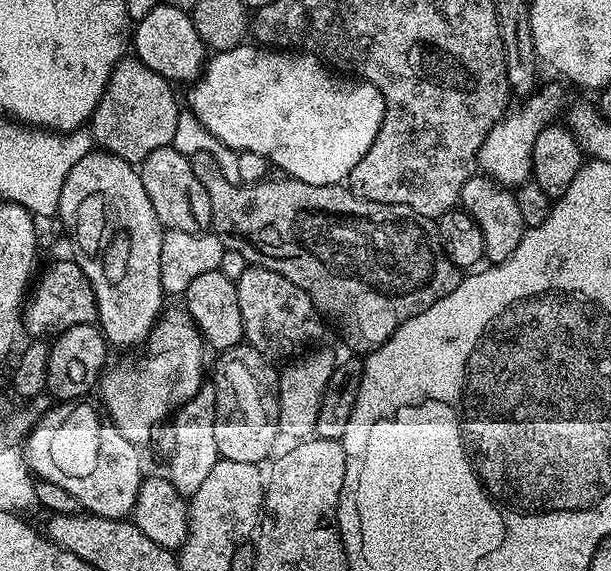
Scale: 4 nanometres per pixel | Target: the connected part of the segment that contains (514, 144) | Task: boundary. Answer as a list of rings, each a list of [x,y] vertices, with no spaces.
[[[553,79],[553,82],[543,84],[522,103],[523,109],[517,113],[510,112],[499,120],[486,135],[485,141],[479,150],[477,160],[480,170],[495,182],[506,187],[516,187],[530,180],[532,167],[532,145],[536,141],[541,129],[552,122],[554,115],[568,106],[567,93],[562,82]]]

